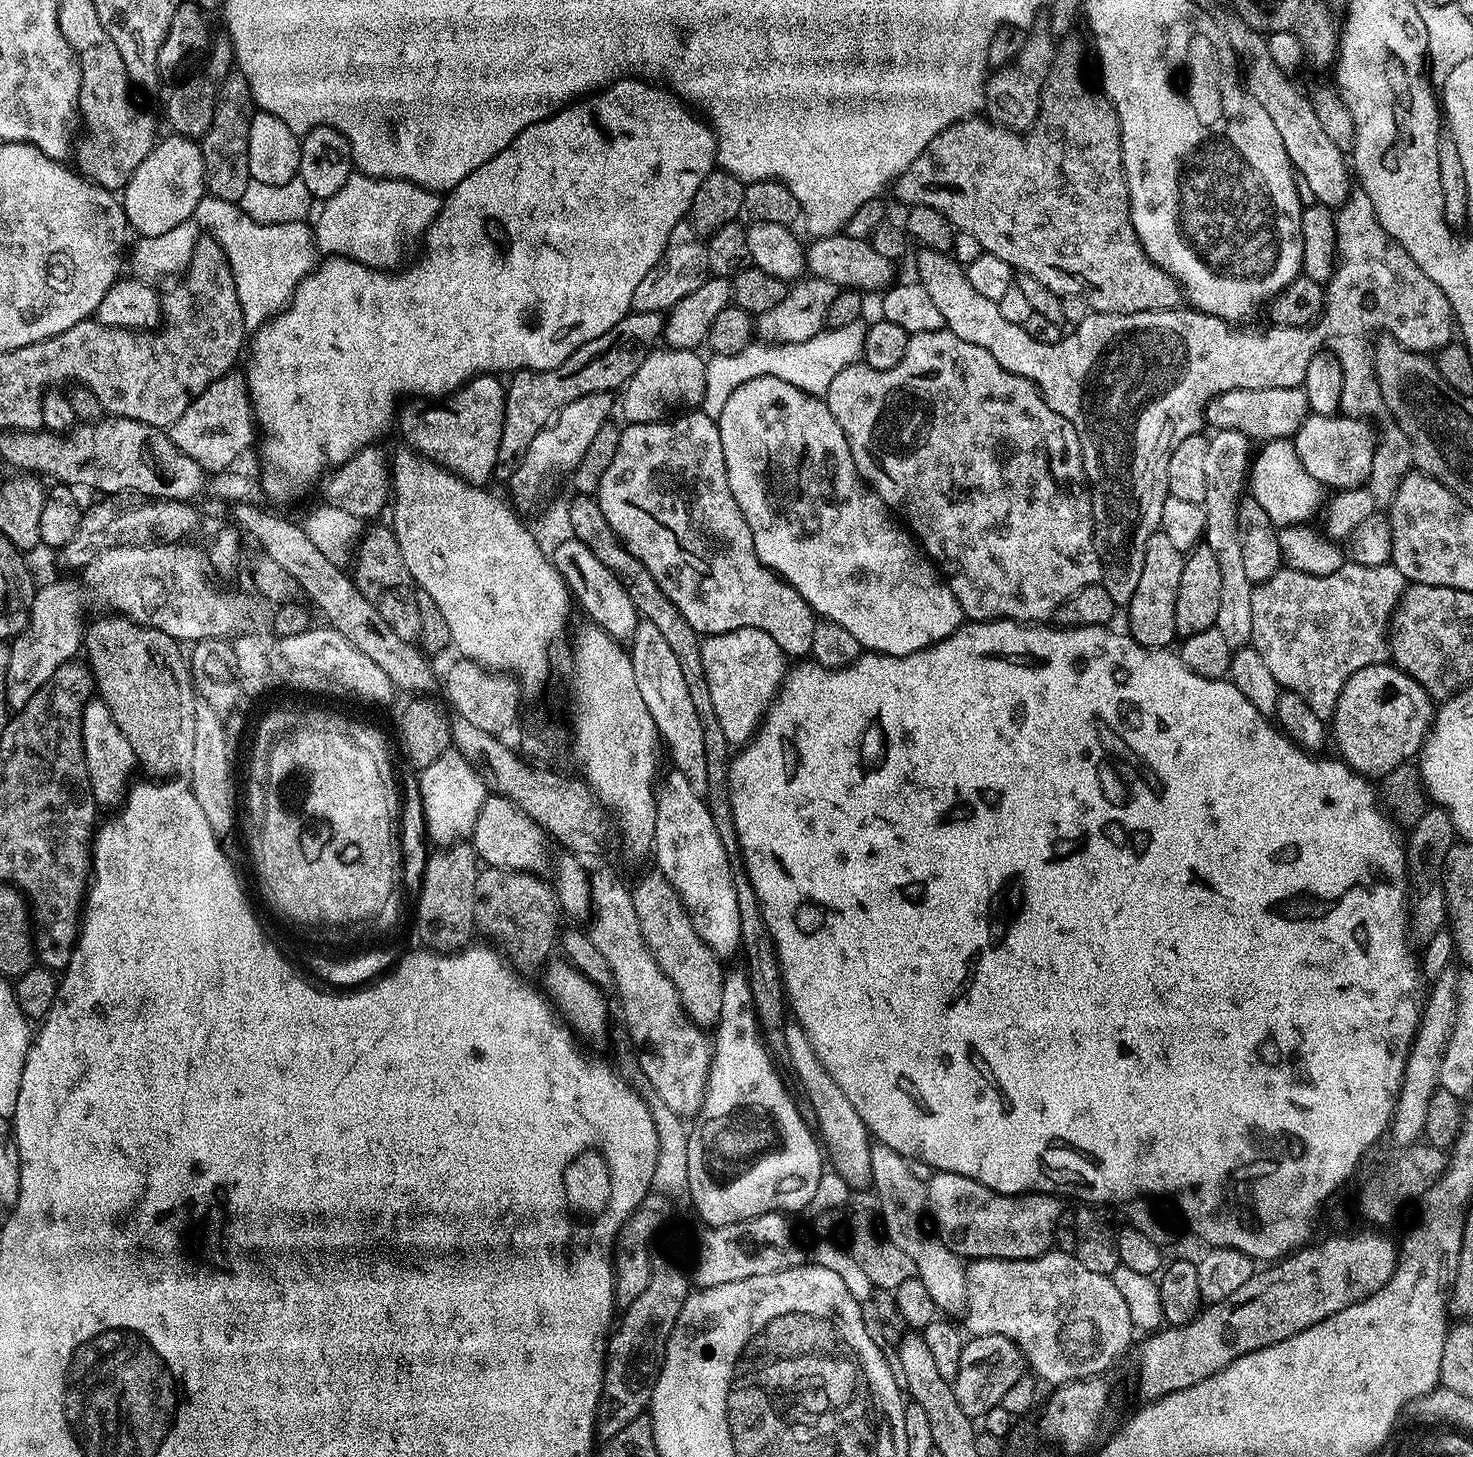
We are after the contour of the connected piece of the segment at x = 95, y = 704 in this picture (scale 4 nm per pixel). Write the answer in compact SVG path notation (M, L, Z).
M89 698L85 701L80 715L80 734L92 798L101 809L112 807L115 809L123 801L130 787L128 775L131 774L132 767L135 769L138 764L134 751L130 748L130 743L126 742L125 735L119 730L118 723L114 722L110 710L99 698Z

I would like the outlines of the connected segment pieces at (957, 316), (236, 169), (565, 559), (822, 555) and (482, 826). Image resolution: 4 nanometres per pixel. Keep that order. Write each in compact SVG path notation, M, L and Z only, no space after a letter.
M1359 186L1353 187L1335 217L1336 266L1324 288L1324 303L1318 319L1303 328L1268 326L1265 332L1243 332L1240 329L1243 327L1233 326L1229 321L1198 312L1191 306L1181 306L1134 314L1092 312L1056 344L1038 342L1026 332L1023 324L1006 322L996 301L978 294L978 290L970 286L965 265L946 252L929 248L917 251L918 283L937 304L944 328L966 342L974 342L974 346L982 346L982 350L989 352L1003 368L1036 385L1046 406L1062 414L1062 418L1074 426L1084 475L1088 477L1092 493L1092 529L1100 555L1102 583L1116 605L1128 605L1130 598L1134 598L1134 590L1138 590L1146 542L1150 534L1159 529L1162 502L1166 502L1169 495L1166 462L1170 462L1170 454L1178 442L1197 435L1205 427L1204 408L1210 400L1226 391L1301 387L1310 358L1325 351L1342 366L1340 412L1363 418L1376 426L1387 425L1390 417L1382 410L1384 403L1372 371L1373 337L1387 334L1408 351L1423 354L1435 354L1453 343L1452 303L1438 285L1418 270L1418 262L1406 254L1404 247L1382 230L1374 206L1370 206L1370 198Z
M233 70L220 81L217 87L214 122L210 122L210 130L206 130L206 134L199 141L204 163L204 182L211 195L223 200L239 202L246 191L247 184L252 181L248 139L253 115L254 101L250 86L239 70Z
M573 539L562 543L550 559L555 564L558 574L568 583L568 590L572 593L575 603L584 607L587 619L606 634L610 634L621 642L631 641L634 630L639 626L642 617L636 612L626 592L626 587L616 574L598 560L594 551L582 542Z
M773 376L750 378L750 382L738 386L730 394L730 398L726 398L726 406L722 406L718 423L722 438L722 454L726 458L726 478L730 482L730 494L734 494L734 502L738 502L738 510L742 510L746 518L746 526L750 526L758 558L767 568L771 568L776 575L782 577L808 603L817 617L829 620L831 624L842 626L842 630L854 634L861 649L881 652L887 656L905 656L929 648L931 644L942 642L947 636L954 634L960 625L965 623L966 617L962 606L958 606L958 598L954 598L950 586L935 563L925 555L919 543L893 519L888 505L858 474L854 458L850 454L850 446L846 442L846 434L842 426L838 426L834 414L830 414L827 403L821 397L798 390L798 386L782 382L782 378Z
M485 795L482 810L478 810L478 820L474 822L470 843L476 849L477 857L490 868L513 868L515 872L540 874L548 864L548 833L505 796Z

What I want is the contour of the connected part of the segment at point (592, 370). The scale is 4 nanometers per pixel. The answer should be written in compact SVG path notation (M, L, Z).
M633 310L617 324L610 326L606 334L574 350L574 354L570 354L566 362L541 372L527 370L517 372L511 387L504 393L502 442L498 442L498 454L492 470L493 477L497 481L500 479L500 482L507 482L512 477L530 442L534 442L534 434L545 428L548 421L558 414L558 410L562 410L562 406L586 394L615 393L623 389L649 352L657 347L663 335L664 316L661 313Z

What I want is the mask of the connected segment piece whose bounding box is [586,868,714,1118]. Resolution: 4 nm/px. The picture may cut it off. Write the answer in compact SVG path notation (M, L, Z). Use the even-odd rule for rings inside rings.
M600 868L597 872L593 871L590 876L592 882L592 906L590 909L590 921L592 920L592 925L586 928L587 934L590 939L594 942L594 946L598 946L599 952L604 955L605 958L610 962L610 970L612 971L612 981L614 983L614 992L620 995L620 1006L618 1006L619 1011L625 1016L625 1024L629 1028L630 1038L633 1039L632 1048L636 1052L636 1056L640 1059L640 1068L644 1071L644 1076L648 1079L649 1084L652 1086L652 1092L655 1097L658 1097L674 1112L674 1114L681 1116L683 1118L692 1118L699 1113L700 1109L704 1106L704 1097L708 1095L708 1076L712 1073L712 1065L714 1063L714 1040L711 1035L708 1036L701 1025L693 1022L690 1017L688 1017L687 1010L682 1006L680 1001L680 995L678 990L674 986L674 982L666 976L662 970L662 966L658 964L654 958L654 954L646 946L646 938L642 938L642 926L638 922L638 914L634 914L634 902L632 901L632 893L630 891L629 885L623 884L614 873L608 868Z

